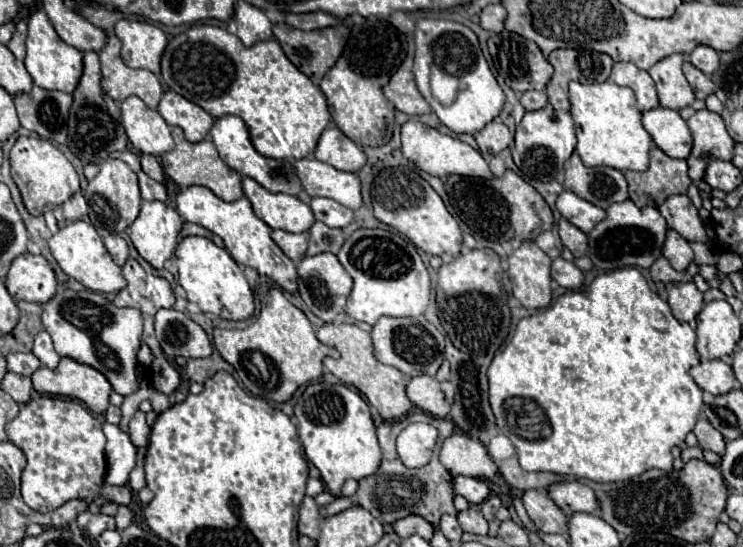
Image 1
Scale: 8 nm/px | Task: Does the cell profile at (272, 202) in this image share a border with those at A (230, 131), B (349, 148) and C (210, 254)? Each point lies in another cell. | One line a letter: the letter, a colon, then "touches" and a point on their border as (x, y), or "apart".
A: touches (267, 189)
B: apart
C: apart

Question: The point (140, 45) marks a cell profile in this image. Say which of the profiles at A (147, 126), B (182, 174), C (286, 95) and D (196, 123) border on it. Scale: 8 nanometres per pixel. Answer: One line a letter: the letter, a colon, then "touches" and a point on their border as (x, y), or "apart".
A: apart
B: apart
C: touches (162, 56)
D: apart

